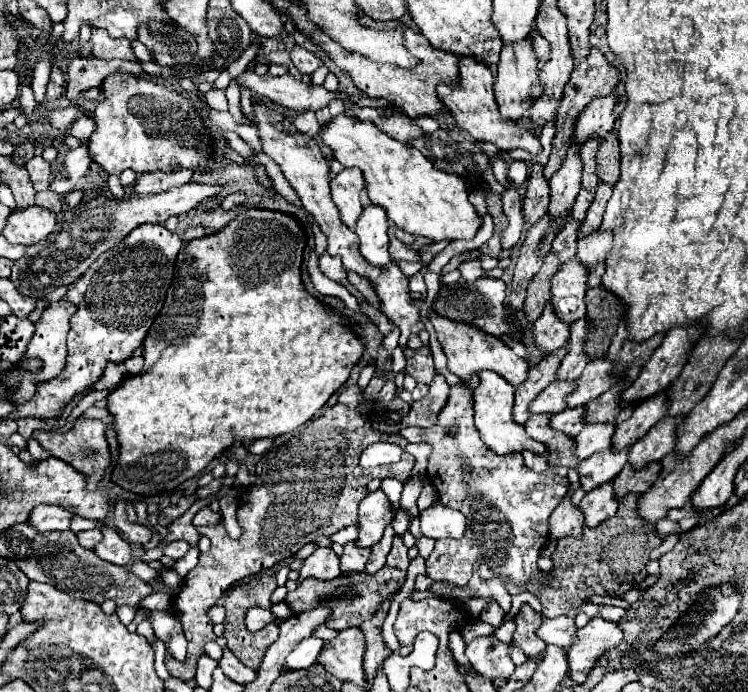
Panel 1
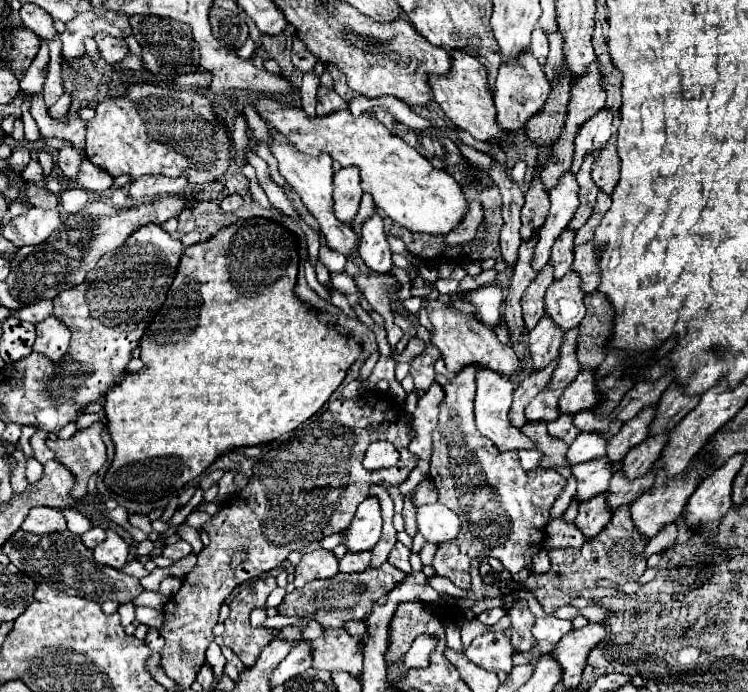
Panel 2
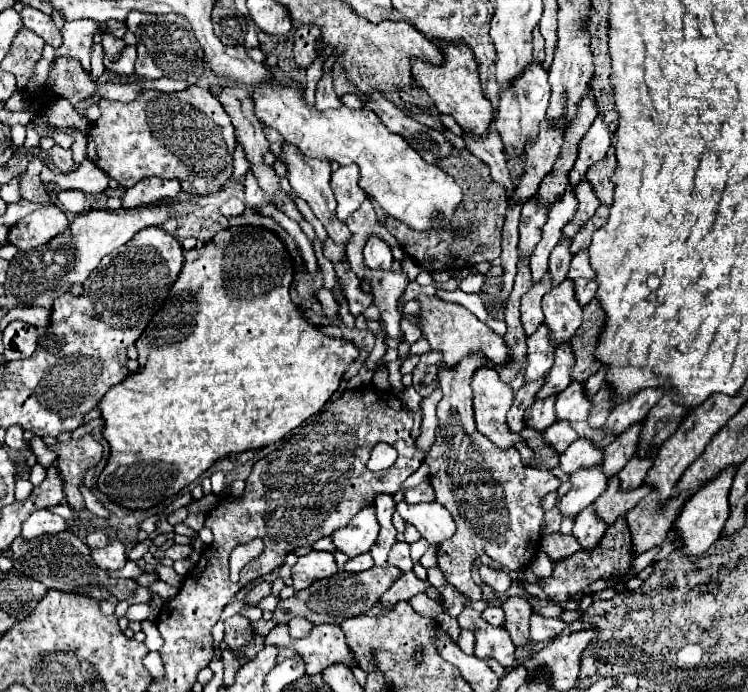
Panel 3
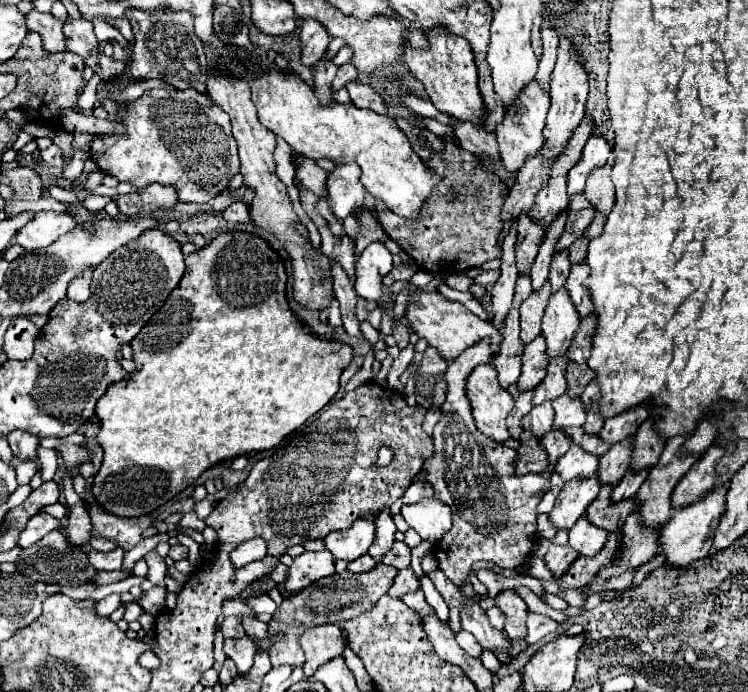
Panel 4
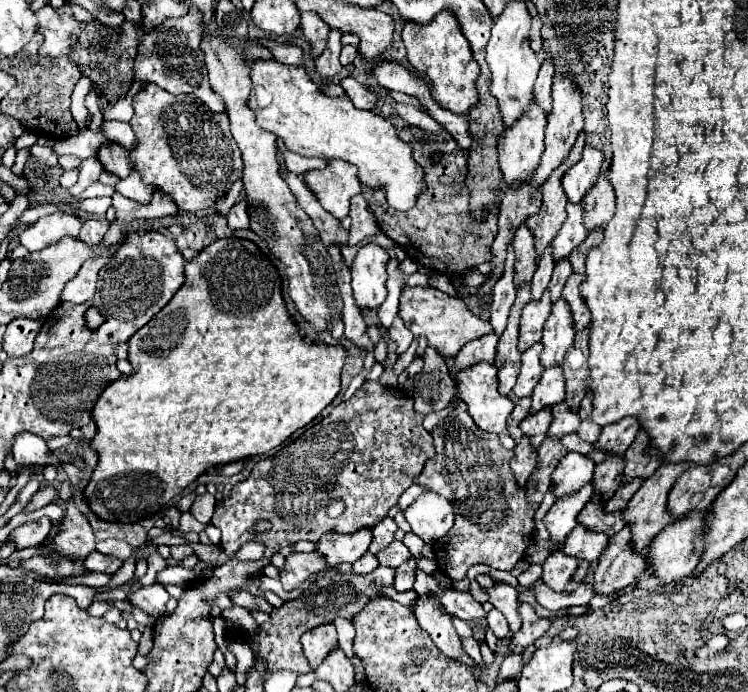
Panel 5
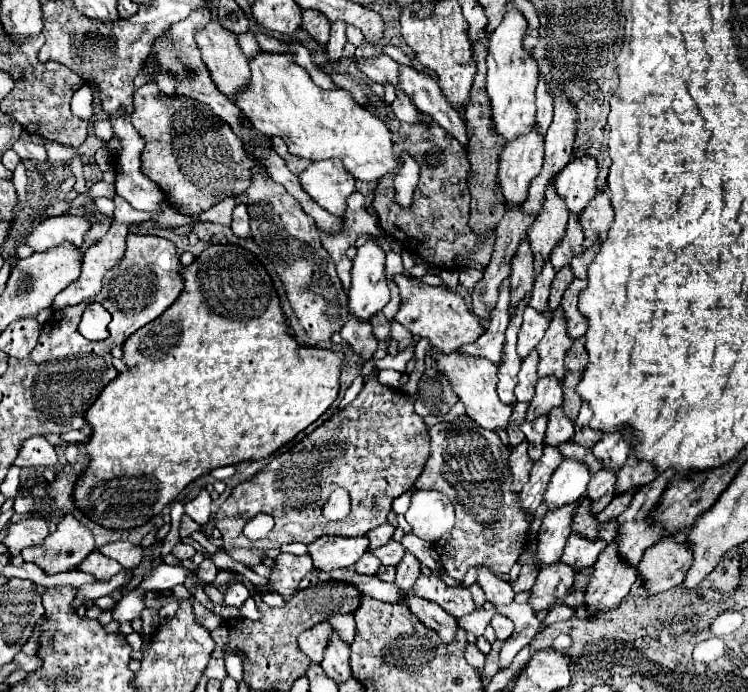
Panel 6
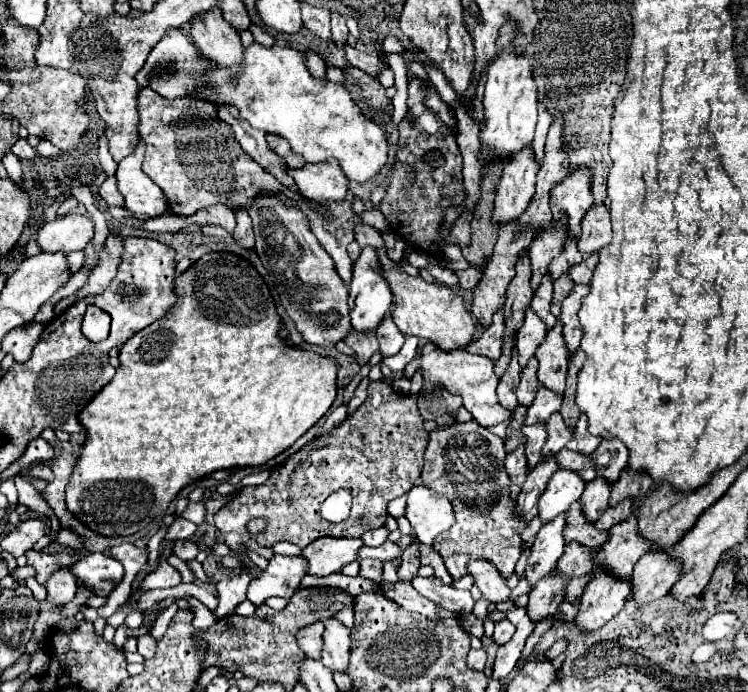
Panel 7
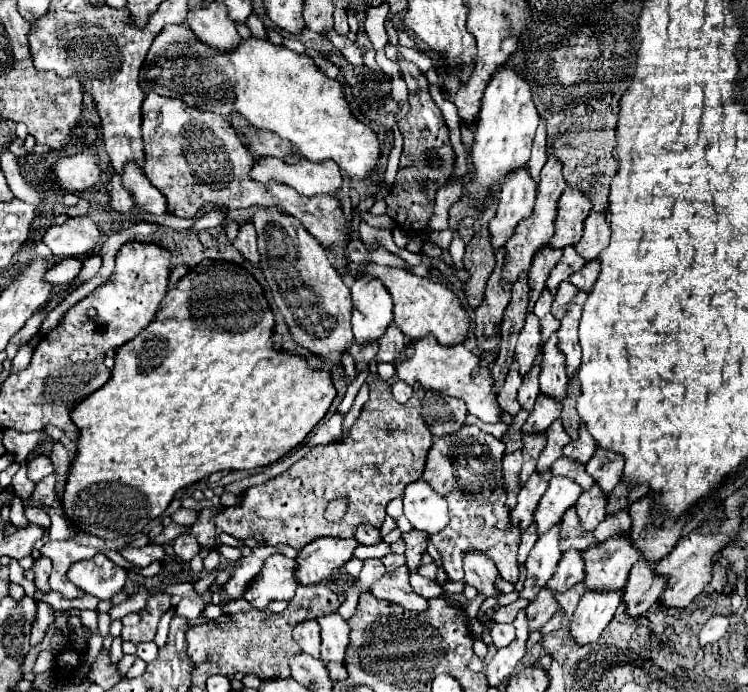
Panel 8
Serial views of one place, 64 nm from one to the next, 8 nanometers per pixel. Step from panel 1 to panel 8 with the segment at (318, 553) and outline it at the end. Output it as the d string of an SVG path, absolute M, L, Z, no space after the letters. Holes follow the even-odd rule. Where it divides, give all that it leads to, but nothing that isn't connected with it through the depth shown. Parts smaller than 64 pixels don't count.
M272 554L266 558L260 574L246 586L242 598L258 610L268 608L272 600L290 600L298 588L294 570L296 560L286 558L284 554Z

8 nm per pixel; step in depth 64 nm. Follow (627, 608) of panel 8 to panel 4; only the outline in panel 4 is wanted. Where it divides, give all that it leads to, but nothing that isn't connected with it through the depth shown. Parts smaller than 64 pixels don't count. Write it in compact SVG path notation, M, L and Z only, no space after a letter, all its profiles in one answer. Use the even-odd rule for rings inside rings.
M726 488L708 492L708 496L704 496L702 500L676 510L674 516L670 518L670 522L666 522L662 526L658 542L660 542L660 554L666 558L666 568L686 568L692 562L708 556L714 530L716 530L722 510L724 510L724 498L726 498Z

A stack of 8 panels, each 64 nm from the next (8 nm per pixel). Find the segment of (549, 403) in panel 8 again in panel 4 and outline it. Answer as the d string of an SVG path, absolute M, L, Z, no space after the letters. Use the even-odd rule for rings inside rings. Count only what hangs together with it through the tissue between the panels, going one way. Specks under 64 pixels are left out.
M558 356L558 358L550 360L544 380L534 388L534 400L532 400L534 406L538 406L546 400L554 400L566 392L566 378L564 378L566 364L568 364L566 356Z

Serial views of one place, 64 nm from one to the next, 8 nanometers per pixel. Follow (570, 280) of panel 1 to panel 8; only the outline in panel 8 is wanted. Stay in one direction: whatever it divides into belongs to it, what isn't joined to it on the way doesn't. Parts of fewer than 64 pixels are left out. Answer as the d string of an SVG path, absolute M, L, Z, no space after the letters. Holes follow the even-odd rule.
M552 336L544 348L544 360L542 360L542 372L540 372L540 390L542 394L562 402L566 398L566 366L562 352L558 352L556 336Z

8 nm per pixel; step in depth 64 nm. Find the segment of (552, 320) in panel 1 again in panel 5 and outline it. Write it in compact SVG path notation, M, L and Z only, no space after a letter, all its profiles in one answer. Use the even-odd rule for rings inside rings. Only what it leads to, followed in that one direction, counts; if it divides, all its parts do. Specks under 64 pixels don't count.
M536 342L532 348L522 352L522 368L520 368L520 374L518 374L518 382L514 386L514 394L518 398L532 396L532 390L538 384L542 372L544 372L544 368L540 364L540 352L542 352L540 342Z

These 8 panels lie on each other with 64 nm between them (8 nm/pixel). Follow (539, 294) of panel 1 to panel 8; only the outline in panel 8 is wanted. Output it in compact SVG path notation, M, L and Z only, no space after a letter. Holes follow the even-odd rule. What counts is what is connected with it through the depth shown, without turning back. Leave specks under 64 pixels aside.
M528 314L526 324L524 324L520 338L518 338L518 344L516 344L516 362L518 362L520 376L526 376L526 372L530 372L534 358L538 354L540 342L542 342L542 336L540 336L538 318L534 314Z

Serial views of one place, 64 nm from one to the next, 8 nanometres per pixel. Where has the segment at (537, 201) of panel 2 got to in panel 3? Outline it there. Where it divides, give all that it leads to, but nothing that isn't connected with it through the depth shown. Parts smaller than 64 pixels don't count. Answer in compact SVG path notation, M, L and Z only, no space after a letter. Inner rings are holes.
M536 198L526 202L520 218L520 242L518 242L520 258L532 256L538 240L542 238L542 226L546 224L546 218L548 218L548 210L540 208L536 204Z

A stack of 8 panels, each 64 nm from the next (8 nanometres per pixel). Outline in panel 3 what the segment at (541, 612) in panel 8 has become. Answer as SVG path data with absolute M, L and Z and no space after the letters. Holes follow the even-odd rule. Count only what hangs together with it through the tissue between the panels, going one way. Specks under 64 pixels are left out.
M556 532L556 534L544 536L540 548L550 558L550 562L558 562L558 560L564 560L564 558L572 556L574 552L578 552L580 544L574 540L574 536L562 536Z

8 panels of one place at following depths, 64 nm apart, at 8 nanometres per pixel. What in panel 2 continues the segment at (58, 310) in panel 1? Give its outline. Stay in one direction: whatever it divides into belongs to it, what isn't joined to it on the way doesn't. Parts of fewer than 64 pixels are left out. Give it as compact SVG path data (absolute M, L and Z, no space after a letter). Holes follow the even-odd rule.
M52 314L44 322L36 324L38 338L34 342L34 350L46 354L50 360L60 362L70 340L70 330Z

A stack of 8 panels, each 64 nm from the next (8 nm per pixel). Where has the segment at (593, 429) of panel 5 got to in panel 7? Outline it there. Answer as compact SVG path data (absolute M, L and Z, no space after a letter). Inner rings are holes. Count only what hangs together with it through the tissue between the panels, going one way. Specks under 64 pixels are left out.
M586 430L584 434L574 434L574 438L570 440L570 444L566 444L566 448L570 448L570 450L576 450L576 452L582 452L582 454L586 454L586 456L590 456L596 448L598 448L598 444L600 444L602 440L598 438L598 436L590 436L590 432Z

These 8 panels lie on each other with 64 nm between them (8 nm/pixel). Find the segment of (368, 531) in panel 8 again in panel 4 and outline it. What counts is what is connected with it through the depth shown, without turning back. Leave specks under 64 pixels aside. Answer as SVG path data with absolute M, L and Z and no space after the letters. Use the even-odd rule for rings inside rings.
M384 508L382 514L378 514L378 518L374 520L376 524L376 538L368 550L368 554L380 564L382 556L392 548L394 544L394 532L396 532L396 526L392 522L392 516L390 516L390 510Z

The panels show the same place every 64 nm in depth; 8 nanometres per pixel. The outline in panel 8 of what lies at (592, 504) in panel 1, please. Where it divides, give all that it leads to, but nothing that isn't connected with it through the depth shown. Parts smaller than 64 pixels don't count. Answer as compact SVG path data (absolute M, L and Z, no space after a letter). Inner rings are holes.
M568 550L566 554L562 554L558 570L554 574L554 578L548 580L546 588L550 588L554 594L558 592L566 592L568 588L572 588L574 584L584 580L584 564L582 564L582 556L576 550Z

